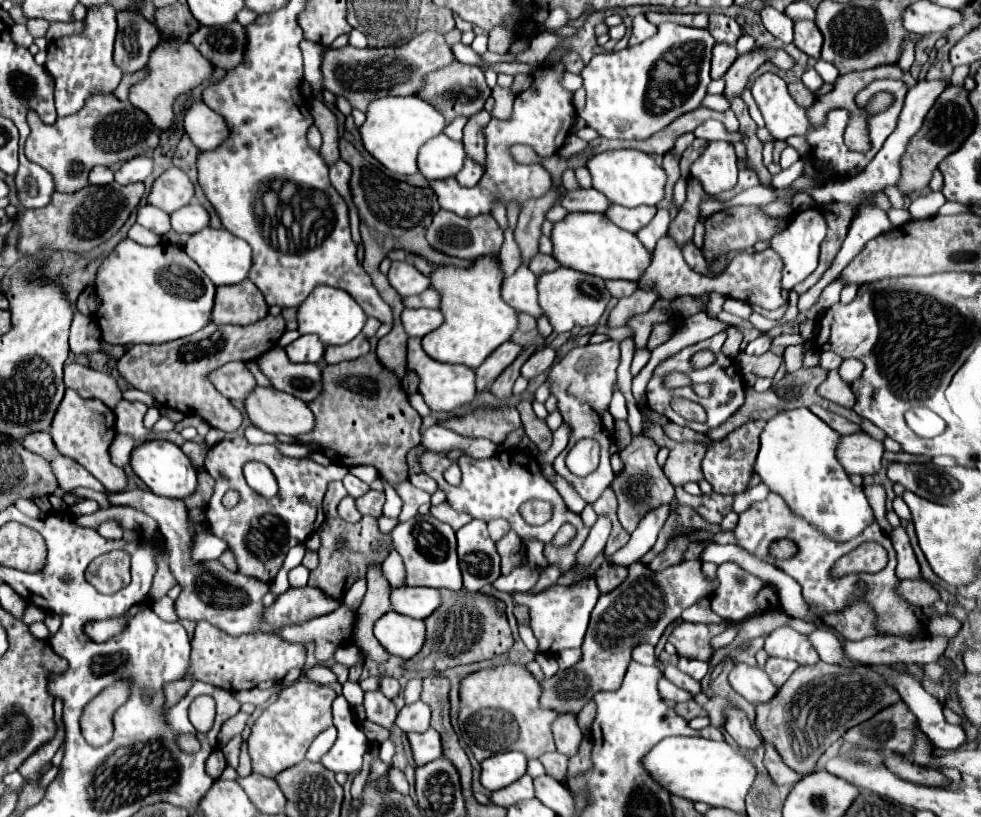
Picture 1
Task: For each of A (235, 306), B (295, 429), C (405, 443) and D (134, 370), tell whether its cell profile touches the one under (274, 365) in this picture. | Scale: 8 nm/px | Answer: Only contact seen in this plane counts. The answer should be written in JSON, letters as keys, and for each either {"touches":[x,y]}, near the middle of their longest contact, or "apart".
{"A":"apart","B":{"touches":[289,394]},"C":{"touches":[322,385]},"D":{"touches":[266,351]}}

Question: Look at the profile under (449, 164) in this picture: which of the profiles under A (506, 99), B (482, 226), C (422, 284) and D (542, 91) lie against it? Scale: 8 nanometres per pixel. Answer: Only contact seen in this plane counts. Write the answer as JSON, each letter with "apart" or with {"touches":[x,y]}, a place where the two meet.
{"A":"apart","B":"apart","C":"apart","D":{"touches":[442,179]}}

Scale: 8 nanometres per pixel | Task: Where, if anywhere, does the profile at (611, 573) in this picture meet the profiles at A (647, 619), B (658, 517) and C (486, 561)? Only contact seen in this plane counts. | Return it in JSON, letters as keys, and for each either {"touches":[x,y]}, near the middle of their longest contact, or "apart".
{"A":{"touches":[618,584]},"B":{"touches":[616,563]},"C":"apart"}

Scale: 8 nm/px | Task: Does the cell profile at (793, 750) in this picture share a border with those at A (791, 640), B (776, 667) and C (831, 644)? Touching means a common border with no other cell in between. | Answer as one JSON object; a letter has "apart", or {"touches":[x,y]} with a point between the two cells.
{"A":{"touches":[810,664]},"B":{"touches":[790,676]},"C":{"touches":[836,664]}}

